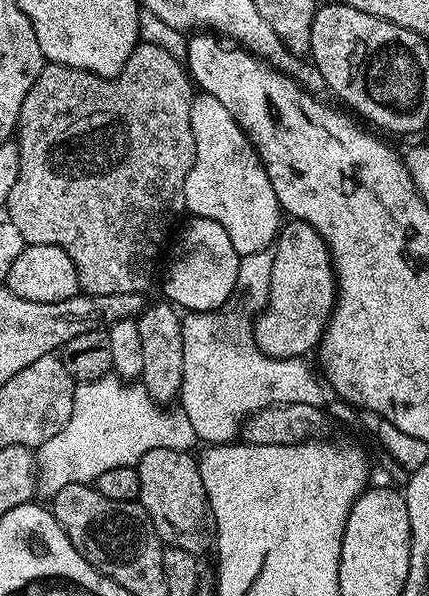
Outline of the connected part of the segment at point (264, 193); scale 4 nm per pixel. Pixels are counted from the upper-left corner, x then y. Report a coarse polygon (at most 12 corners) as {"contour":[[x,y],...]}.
{"contour":[[216,96],[190,119],[186,210],[216,220],[240,256],[280,229],[272,180]]}

